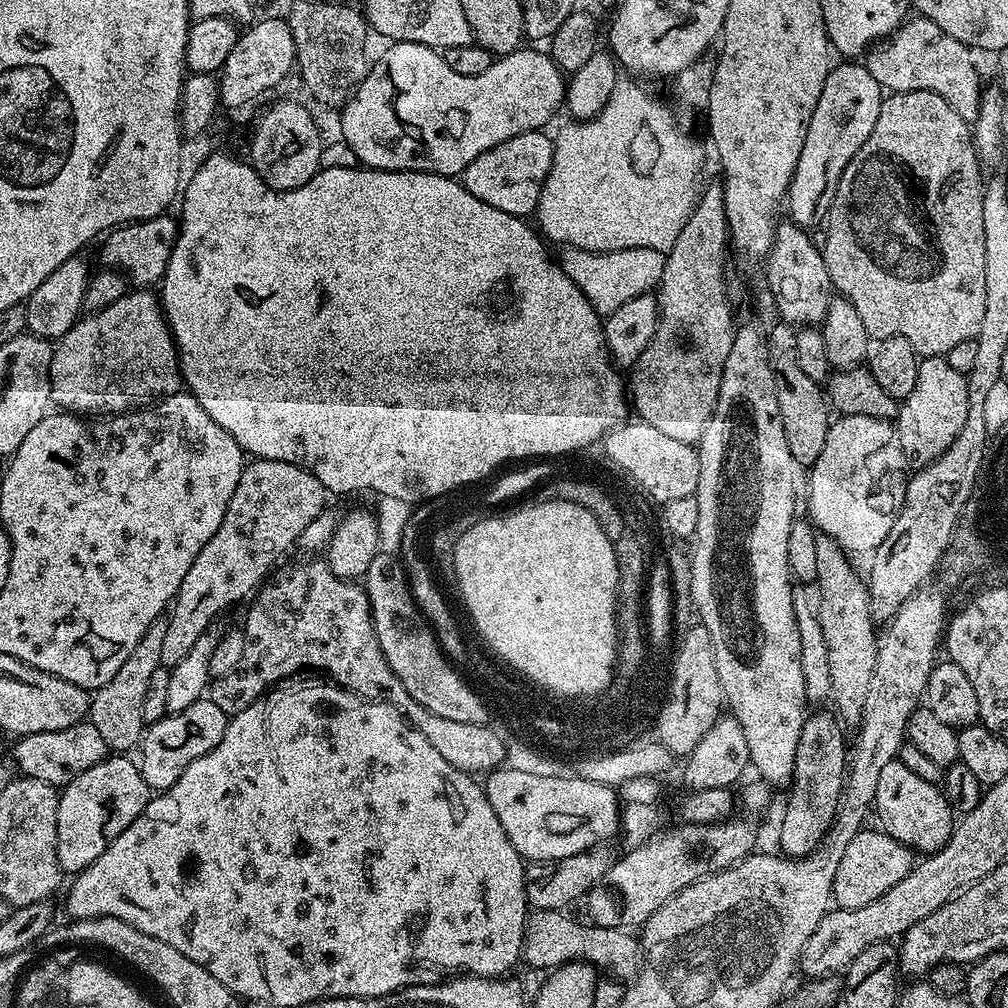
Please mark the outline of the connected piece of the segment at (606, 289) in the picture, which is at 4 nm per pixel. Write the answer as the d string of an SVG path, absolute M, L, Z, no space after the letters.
M565 247L558 256L560 269L586 294L590 306L601 318L607 318L618 310L618 306L626 306L630 298L647 296L659 285L665 263L665 253L649 248L631 248L630 250L614 250L613 252L591 252L581 248Z

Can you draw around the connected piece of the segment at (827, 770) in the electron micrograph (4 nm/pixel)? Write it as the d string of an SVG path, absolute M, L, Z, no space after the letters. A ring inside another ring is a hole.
M829 710L829 712L816 712L805 715L804 725L802 726L802 734L798 738L798 754L794 758L794 774L792 775L792 783L790 785L790 791L787 793L788 805L784 808L784 817L780 820L780 848L779 851L783 855L791 856L793 858L797 856L809 856L811 852L815 852L819 848L820 844L824 841L824 836L831 830L832 825L840 810L840 797L844 794L844 782L846 779L846 769L850 764L850 752L846 747L846 740L844 744L844 731L846 731L845 725L838 719L835 711Z

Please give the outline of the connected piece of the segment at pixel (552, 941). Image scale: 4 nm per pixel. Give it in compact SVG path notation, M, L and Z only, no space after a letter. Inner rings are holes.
M541 908L529 915L528 925L524 927L523 963L528 963L532 968L551 970L560 968L563 964L587 962L603 975L605 972L616 980L631 981L642 967L639 939L627 928L603 928L591 922L579 924L578 921L571 920L568 914L564 910L555 912Z

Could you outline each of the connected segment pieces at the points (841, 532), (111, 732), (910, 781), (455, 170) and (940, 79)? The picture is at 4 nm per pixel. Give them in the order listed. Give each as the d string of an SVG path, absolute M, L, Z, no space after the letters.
M862 414L833 419L828 426L826 446L822 446L818 462L810 466L812 481L808 484L808 508L812 514L811 521L823 535L838 542L838 546L849 554L875 552L878 546L882 546L882 542L886 542L886 534L890 534L890 526L894 526L894 518L904 505L904 491L908 485L904 468L908 467L900 434L893 421Z
M163 619L155 620L142 642L134 646L134 654L130 654L130 658L122 662L122 670L118 670L118 674L114 674L110 682L91 693L87 719L96 727L98 734L102 734L113 753L124 754L129 751L127 748L135 749L146 731L144 703L150 686L150 674L154 674L154 670L161 667L164 625Z
M899 759L892 760L878 774L874 816L880 819L879 827L889 836L920 854L931 854L946 846L954 827L954 809L943 791L926 782L926 778L918 778L918 774L906 770Z
M405 40L389 43L387 47L388 49L377 60L375 57L374 63L368 69L366 78L356 88L356 91L348 97L347 104L343 105L342 111L339 113L339 115L341 114L340 132L344 135L345 142L352 147L353 154L360 159L357 161L365 168L380 168L383 172L433 172L449 178L459 177L466 170L466 166L470 166L470 162L474 162L474 158L478 158L478 154L482 154L518 134L534 132L548 126L544 124L551 122L552 115L559 108L561 111L566 100L565 73L560 71L547 51L524 52L525 50L517 50L508 56L493 59L490 70L486 70L482 74L467 76L466 74L457 74L455 70L450 70L450 66L446 66L443 55L437 49L427 48L421 44L406 42Z
M914 16L901 24L889 38L877 41L865 53L864 65L881 89L891 93L930 90L946 98L965 121L974 124L980 113L984 88L972 56L970 48L939 29L934 22Z

